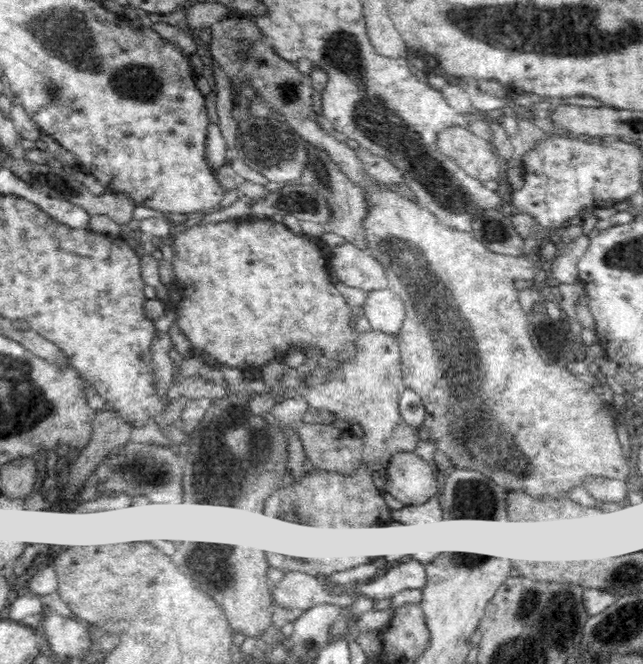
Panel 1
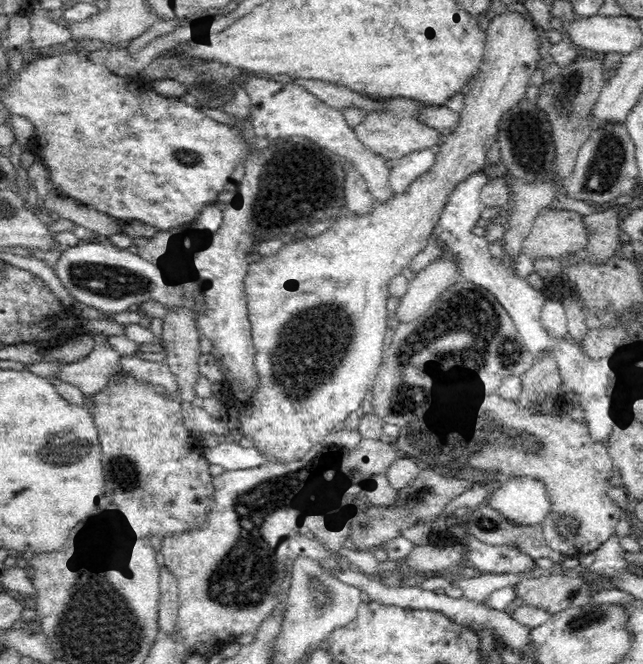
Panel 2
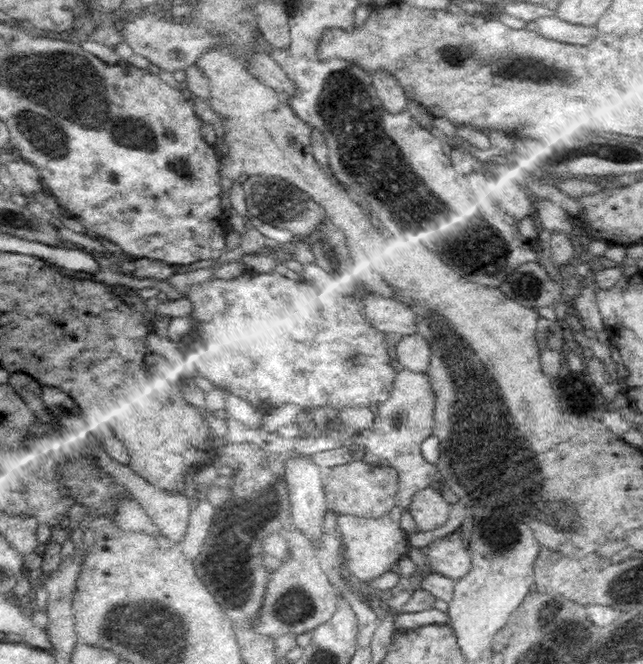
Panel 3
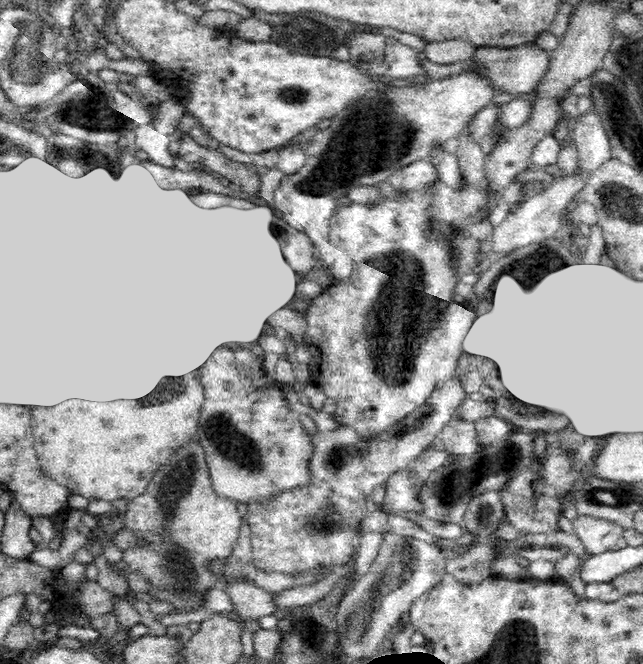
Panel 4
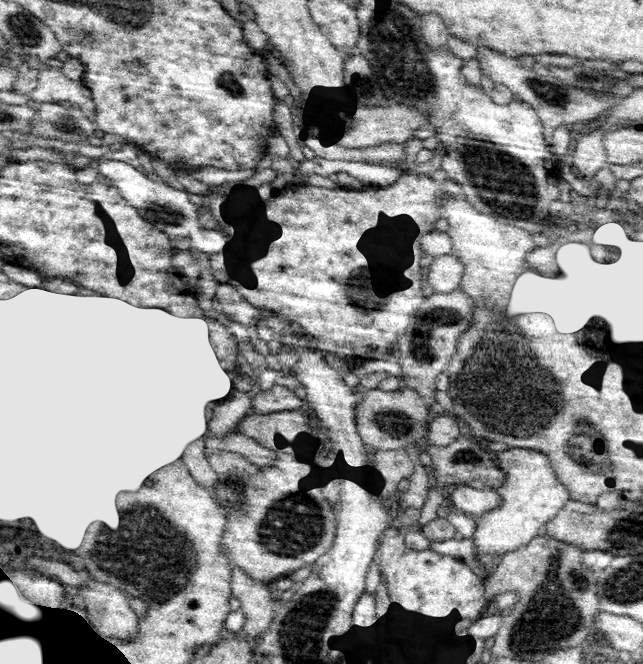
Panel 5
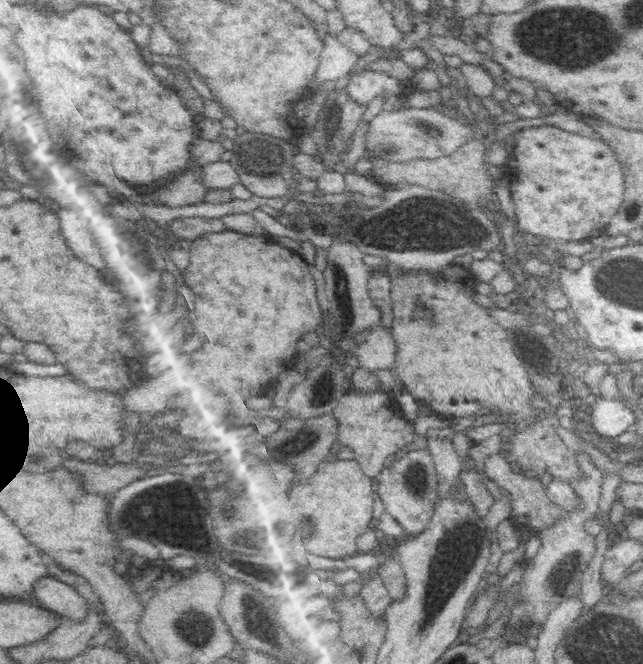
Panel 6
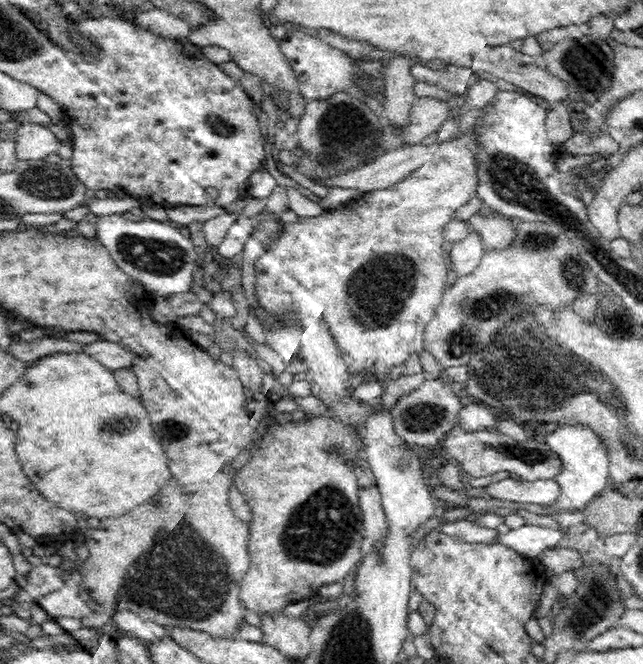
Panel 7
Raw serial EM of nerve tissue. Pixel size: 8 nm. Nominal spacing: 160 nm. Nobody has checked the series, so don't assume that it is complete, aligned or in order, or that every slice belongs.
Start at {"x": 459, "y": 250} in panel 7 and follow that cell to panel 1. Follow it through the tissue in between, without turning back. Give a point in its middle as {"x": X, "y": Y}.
{"x": 386, "y": 313}

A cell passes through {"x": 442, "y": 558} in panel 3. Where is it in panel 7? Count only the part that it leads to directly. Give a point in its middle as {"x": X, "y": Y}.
{"x": 541, "y": 494}

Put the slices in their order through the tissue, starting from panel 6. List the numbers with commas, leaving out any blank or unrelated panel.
6, 1, 3, 5, 7, 2, 4

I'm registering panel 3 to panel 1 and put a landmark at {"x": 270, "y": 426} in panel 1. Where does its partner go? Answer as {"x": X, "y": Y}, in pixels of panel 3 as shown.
{"x": 282, "y": 471}

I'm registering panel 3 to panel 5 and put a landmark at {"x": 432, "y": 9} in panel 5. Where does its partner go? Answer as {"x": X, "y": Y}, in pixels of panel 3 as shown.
{"x": 397, "y": 89}

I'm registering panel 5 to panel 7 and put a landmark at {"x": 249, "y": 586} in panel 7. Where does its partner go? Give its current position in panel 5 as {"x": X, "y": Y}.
{"x": 214, "y": 569}

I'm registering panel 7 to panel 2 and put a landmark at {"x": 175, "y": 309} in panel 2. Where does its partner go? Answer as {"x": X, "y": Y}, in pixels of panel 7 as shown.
{"x": 234, "y": 276}

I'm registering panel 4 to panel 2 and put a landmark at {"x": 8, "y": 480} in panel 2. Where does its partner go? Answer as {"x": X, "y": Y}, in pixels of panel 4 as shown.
{"x": 91, "y": 420}

